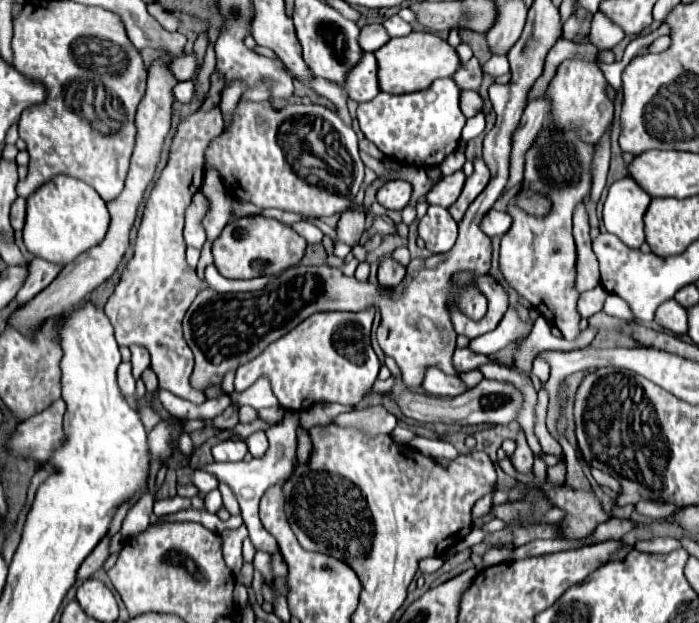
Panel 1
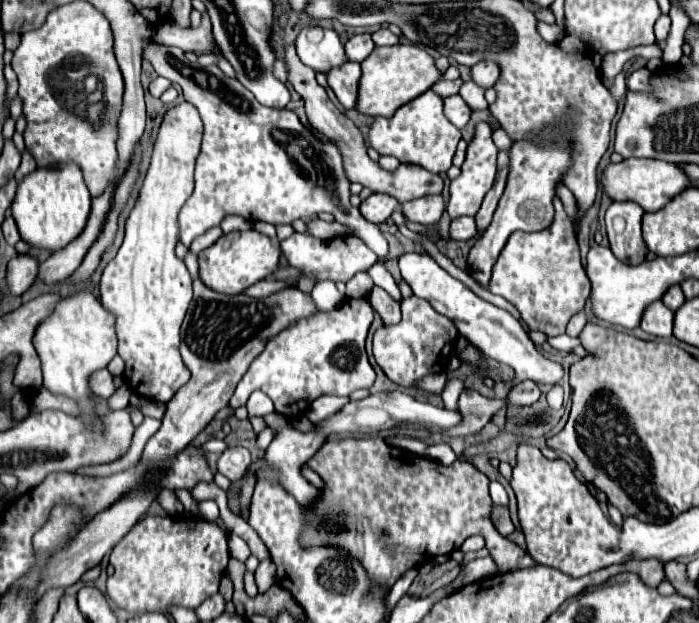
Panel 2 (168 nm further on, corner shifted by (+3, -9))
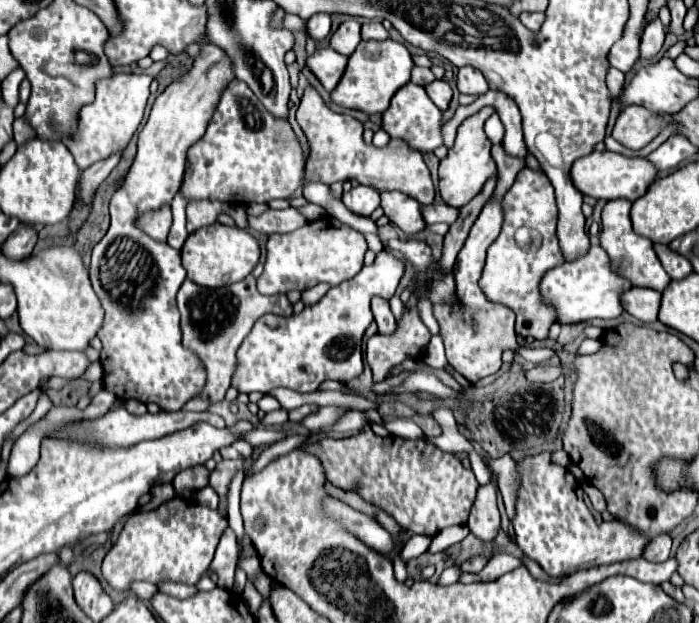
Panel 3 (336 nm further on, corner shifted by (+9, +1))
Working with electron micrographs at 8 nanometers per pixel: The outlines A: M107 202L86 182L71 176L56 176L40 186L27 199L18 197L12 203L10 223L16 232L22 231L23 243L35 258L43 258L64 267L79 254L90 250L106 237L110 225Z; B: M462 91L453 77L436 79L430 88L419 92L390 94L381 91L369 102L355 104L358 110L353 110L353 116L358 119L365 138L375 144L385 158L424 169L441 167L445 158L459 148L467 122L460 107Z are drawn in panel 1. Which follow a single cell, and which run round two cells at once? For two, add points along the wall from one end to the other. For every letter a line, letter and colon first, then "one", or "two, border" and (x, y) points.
A: two, border (27, 199), (25, 215), (22, 230)
B: one

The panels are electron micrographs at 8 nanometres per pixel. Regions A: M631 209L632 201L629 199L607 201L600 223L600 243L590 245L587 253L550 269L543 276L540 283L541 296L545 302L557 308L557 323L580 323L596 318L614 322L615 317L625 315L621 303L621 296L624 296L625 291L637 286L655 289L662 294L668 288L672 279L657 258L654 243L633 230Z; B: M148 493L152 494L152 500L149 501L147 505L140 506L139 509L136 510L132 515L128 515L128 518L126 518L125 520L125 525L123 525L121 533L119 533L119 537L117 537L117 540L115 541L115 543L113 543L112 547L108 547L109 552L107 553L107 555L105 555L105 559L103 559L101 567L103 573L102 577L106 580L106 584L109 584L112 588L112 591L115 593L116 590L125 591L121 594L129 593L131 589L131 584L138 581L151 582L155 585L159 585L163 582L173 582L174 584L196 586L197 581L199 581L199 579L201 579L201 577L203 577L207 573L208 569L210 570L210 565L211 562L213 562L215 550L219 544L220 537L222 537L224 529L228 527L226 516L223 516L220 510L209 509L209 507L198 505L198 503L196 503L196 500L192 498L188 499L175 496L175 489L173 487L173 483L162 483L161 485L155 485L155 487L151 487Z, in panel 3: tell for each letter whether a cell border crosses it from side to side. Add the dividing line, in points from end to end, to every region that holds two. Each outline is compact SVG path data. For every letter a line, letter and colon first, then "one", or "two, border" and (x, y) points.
A: two, border (599, 243), (608, 256), (612, 267), (634, 285)
B: two, border (175, 497), (161, 502), (155, 508), (149, 510), (139, 509)

